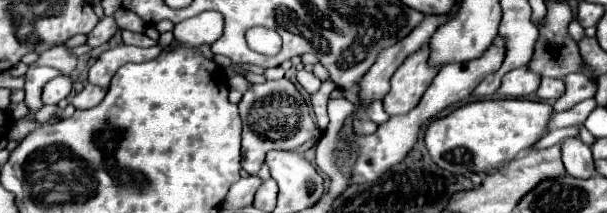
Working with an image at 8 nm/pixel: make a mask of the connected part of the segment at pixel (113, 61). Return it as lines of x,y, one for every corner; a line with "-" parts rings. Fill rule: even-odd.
117,46
103,52
97,62
89,68
89,82
107,88
115,72
127,62
147,62
161,54
161,48
137,48
137,46

